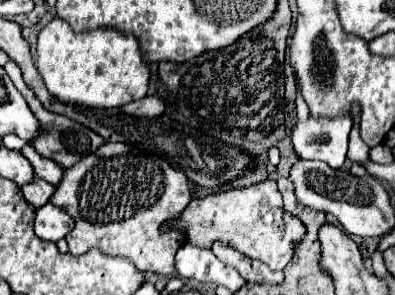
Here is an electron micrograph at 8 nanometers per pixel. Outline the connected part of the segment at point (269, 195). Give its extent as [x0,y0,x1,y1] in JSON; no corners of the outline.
[161,178,305,270]

